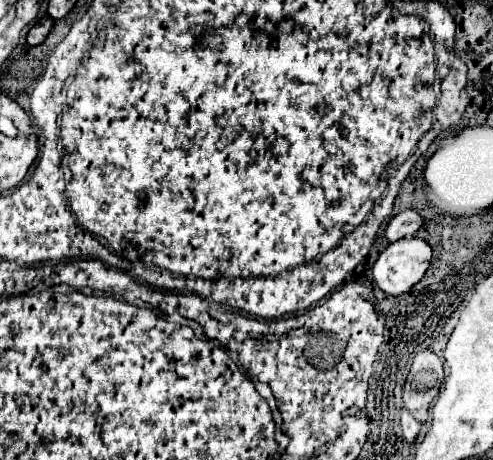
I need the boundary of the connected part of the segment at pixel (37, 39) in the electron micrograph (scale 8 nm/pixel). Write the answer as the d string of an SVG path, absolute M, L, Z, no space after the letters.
M44 15L44 17L28 31L28 43L30 43L30 45L40 45L40 43L48 37L52 25L54 25L54 19L52 19L50 15Z

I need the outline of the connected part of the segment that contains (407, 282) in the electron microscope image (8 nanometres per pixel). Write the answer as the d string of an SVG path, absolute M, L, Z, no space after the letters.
M404 237L390 243L374 263L374 283L388 295L410 291L426 273L432 247L418 237Z

